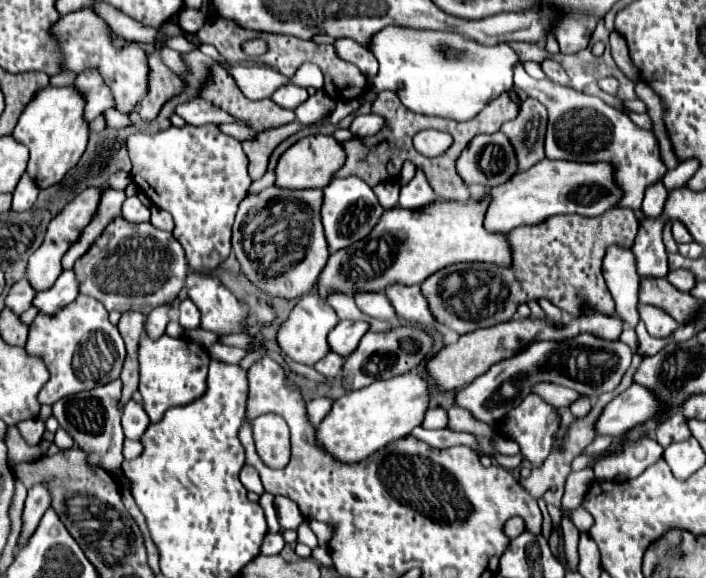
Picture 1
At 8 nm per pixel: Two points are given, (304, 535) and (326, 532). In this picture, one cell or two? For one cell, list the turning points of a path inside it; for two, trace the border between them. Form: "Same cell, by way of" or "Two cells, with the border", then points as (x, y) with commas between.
Two cells, with the border (308, 521), (310, 529), (312, 529), (312, 531), (318, 536), (319, 546)

